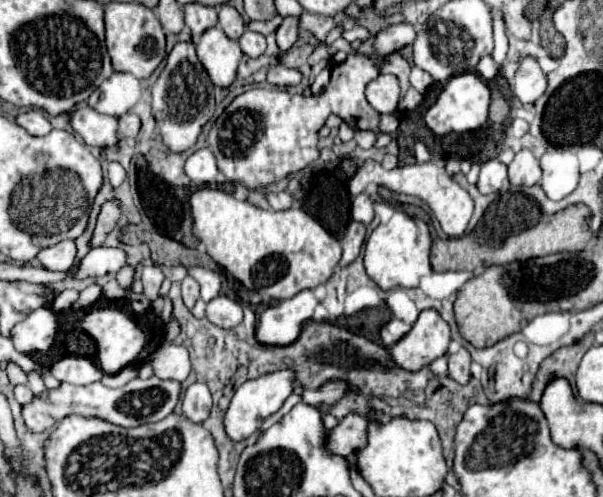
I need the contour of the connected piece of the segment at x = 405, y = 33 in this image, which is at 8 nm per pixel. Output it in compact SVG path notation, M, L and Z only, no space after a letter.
M397 24L397 26L391 26L387 30L383 30L381 34L375 36L375 48L381 56L393 52L395 48L401 48L409 42L415 40L415 28L411 24Z

